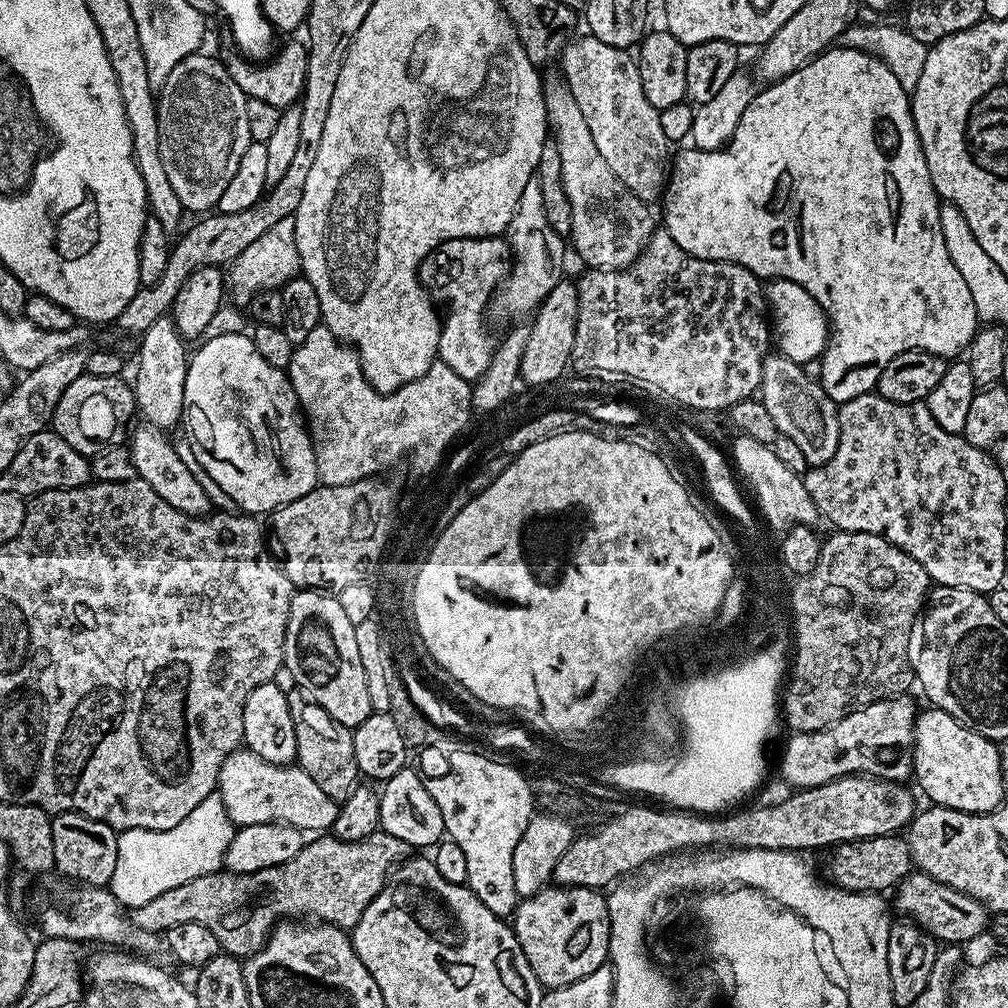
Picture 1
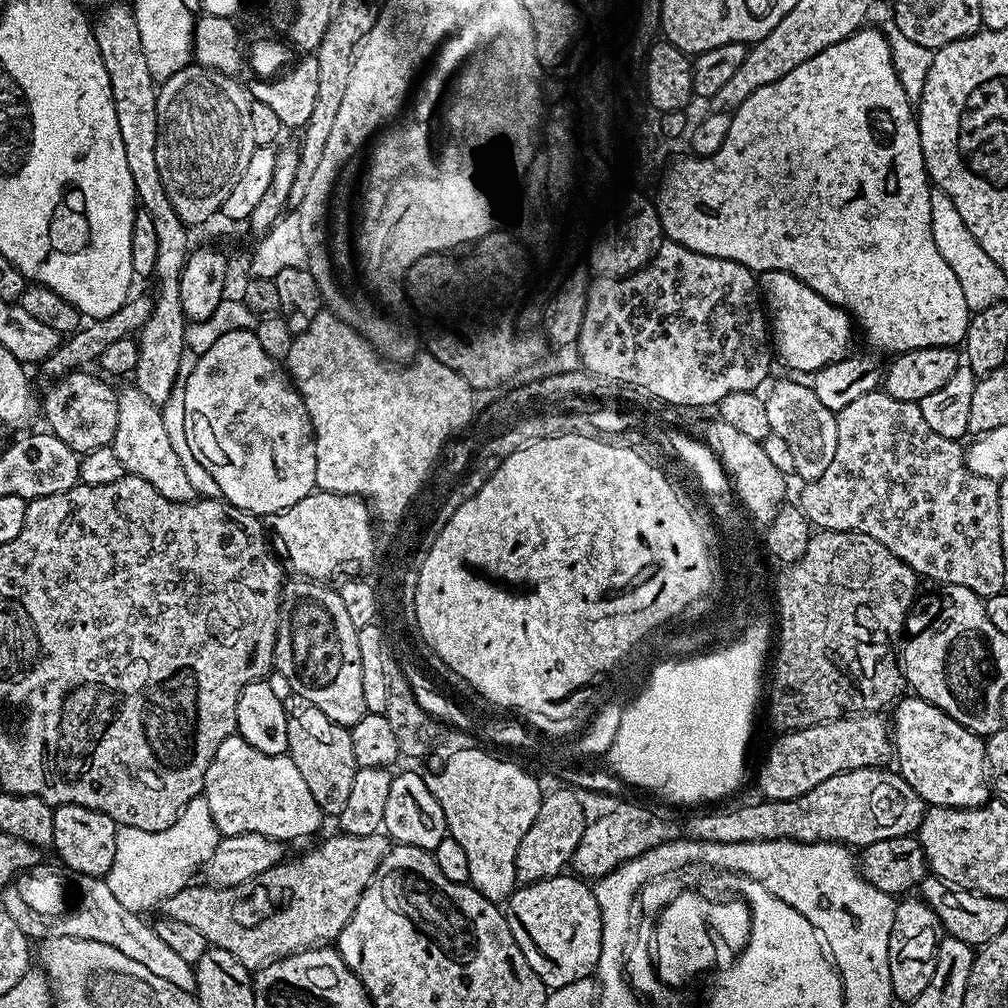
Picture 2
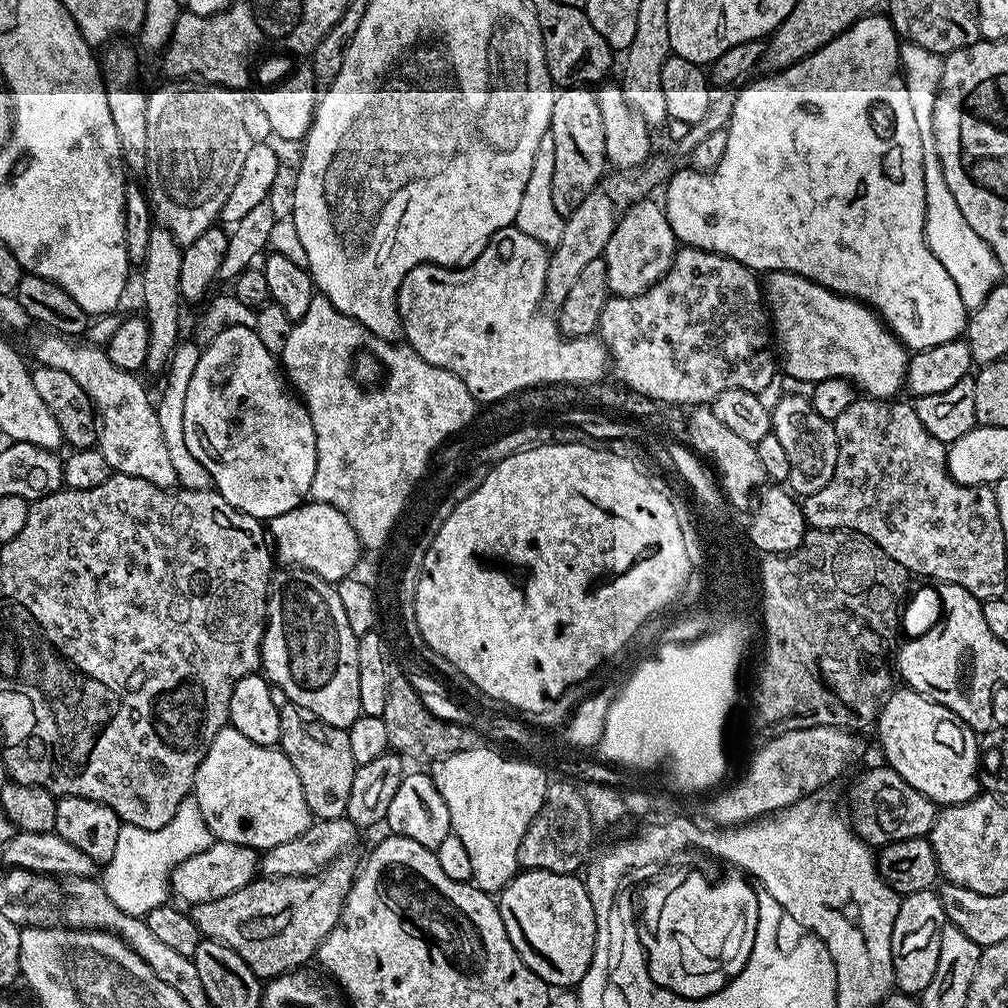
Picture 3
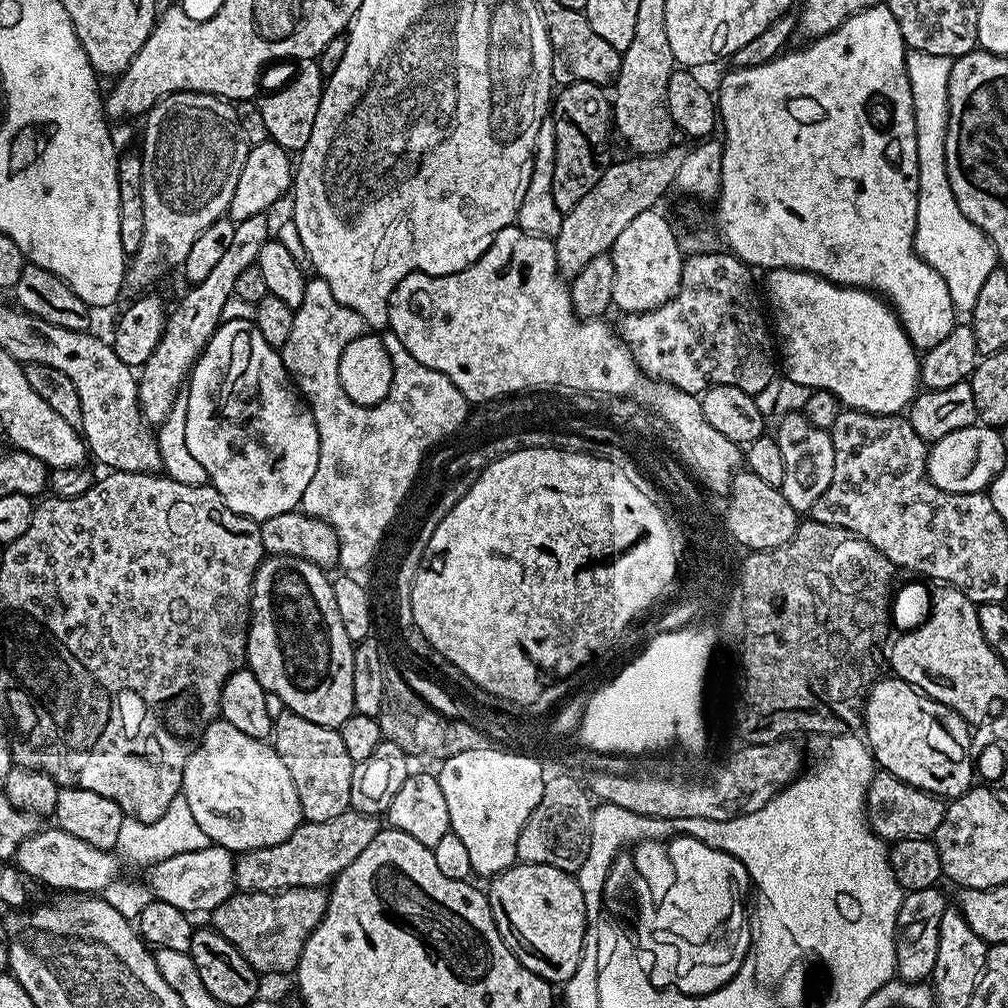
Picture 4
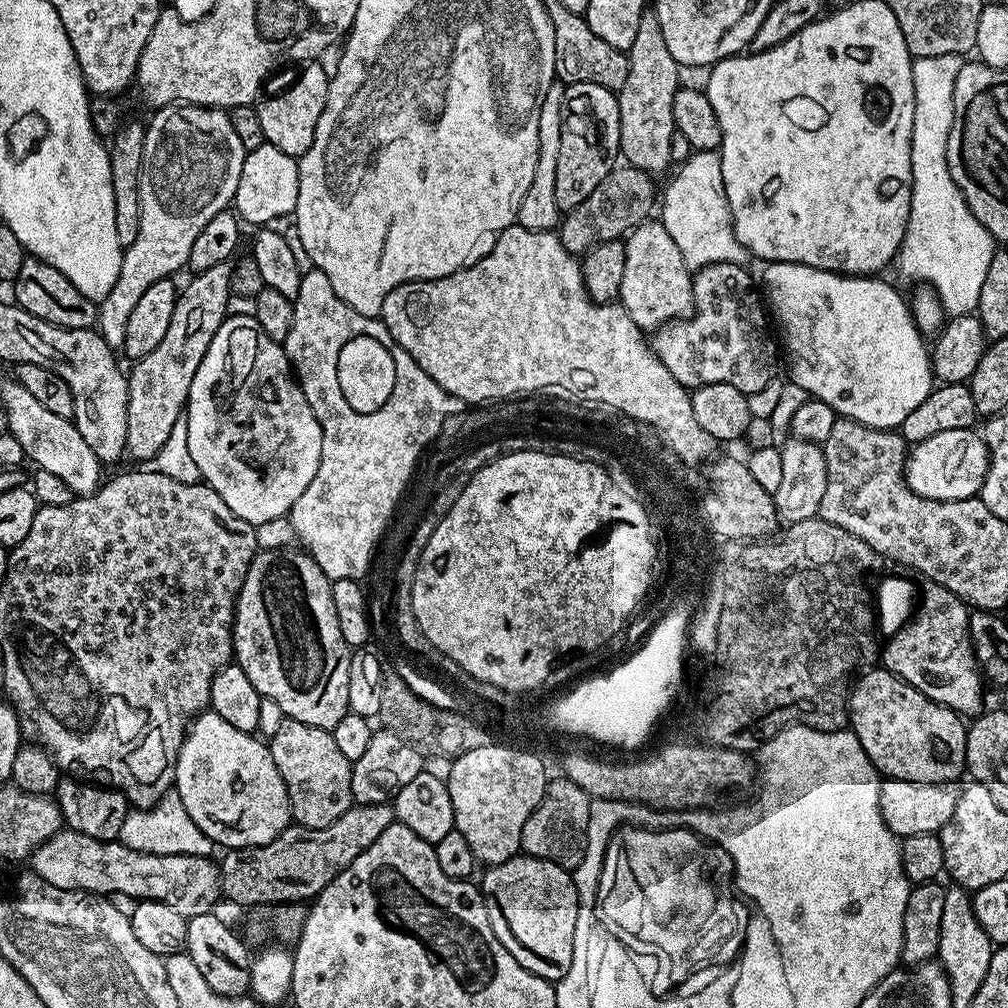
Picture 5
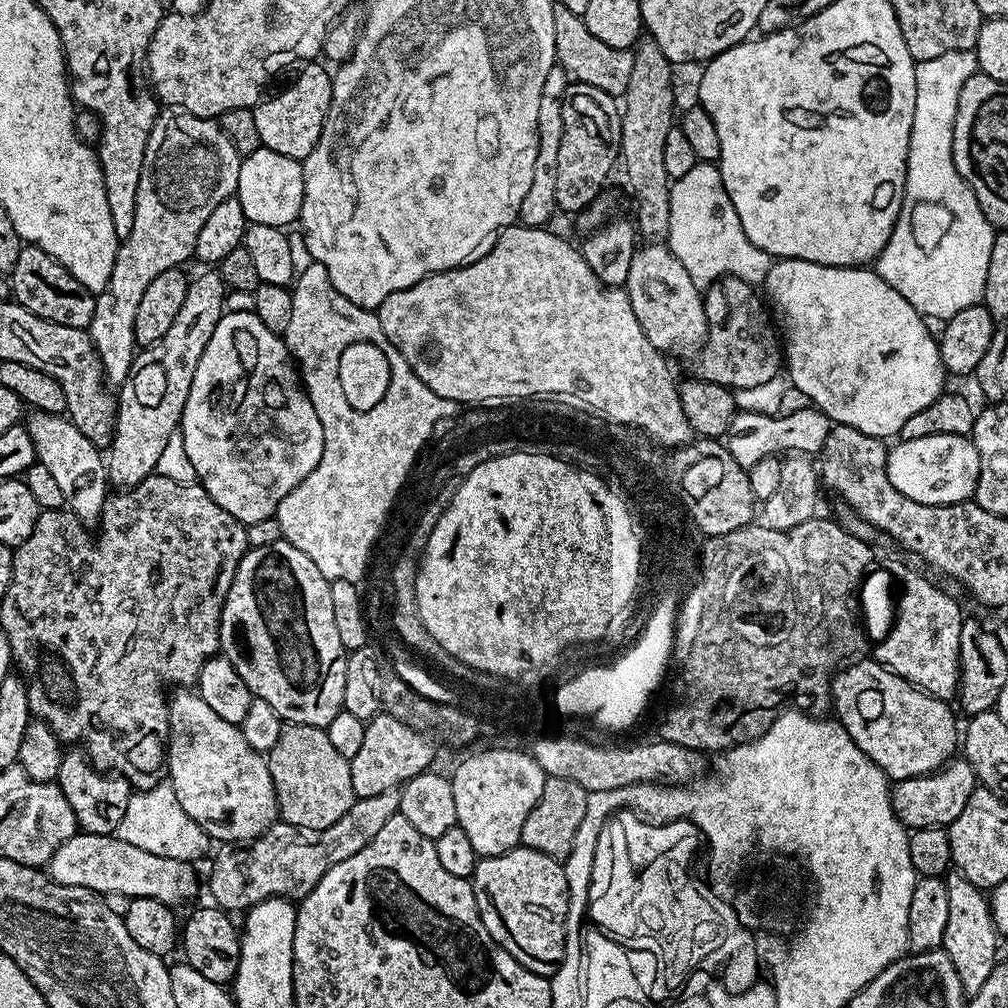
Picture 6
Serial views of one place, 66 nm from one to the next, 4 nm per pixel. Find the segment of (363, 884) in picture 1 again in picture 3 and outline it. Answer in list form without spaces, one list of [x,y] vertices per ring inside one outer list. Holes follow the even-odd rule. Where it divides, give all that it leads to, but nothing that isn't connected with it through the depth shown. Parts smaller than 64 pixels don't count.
[[[345,854],[330,861],[321,872],[315,872],[312,876],[274,876],[251,880],[246,886],[234,890],[234,894],[226,894],[226,898],[191,905],[190,915],[201,937],[230,946],[230,950],[234,950],[234,954],[238,954],[238,958],[242,958],[242,962],[246,962],[246,966],[250,966],[261,981],[267,982],[273,976],[303,969],[307,965],[304,963],[315,957],[320,944],[328,937],[330,930],[334,930],[342,914],[346,894],[350,894],[357,871],[358,860],[352,854]]]

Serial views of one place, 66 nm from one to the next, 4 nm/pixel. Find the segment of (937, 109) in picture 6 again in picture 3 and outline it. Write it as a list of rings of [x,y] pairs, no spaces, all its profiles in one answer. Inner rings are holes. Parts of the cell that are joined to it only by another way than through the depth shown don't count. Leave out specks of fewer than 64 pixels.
[[[907,42],[900,45],[900,70],[904,74],[904,85],[910,94],[910,107],[914,109],[914,118],[918,118],[918,130],[922,138],[922,150],[924,151],[924,181],[926,182],[926,242],[946,266],[946,274],[954,278],[954,286],[958,286],[958,294],[962,294],[964,307],[971,310],[982,306],[986,299],[986,294],[995,284],[1001,283],[1002,273],[998,258],[978,238],[977,232],[966,222],[962,210],[958,210],[958,202],[954,202],[954,194],[950,194],[950,186],[946,186],[946,178],[942,174],[942,168],[938,162],[936,153],[936,143],[932,133],[932,115],[934,114],[934,98],[940,89],[940,79],[942,78],[942,66],[944,56],[939,52],[926,50],[926,46],[909,44]]]

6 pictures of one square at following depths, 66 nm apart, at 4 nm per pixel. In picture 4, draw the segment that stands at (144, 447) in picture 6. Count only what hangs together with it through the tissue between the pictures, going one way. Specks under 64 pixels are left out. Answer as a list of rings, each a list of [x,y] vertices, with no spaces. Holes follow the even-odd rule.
[[[263,215],[235,221],[234,238],[223,257],[215,264],[214,270],[210,270],[209,276],[202,278],[202,282],[191,285],[187,289],[189,292],[177,302],[176,309],[167,313],[162,338],[154,354],[150,354],[150,358],[138,372],[138,402],[145,424],[159,426],[170,414],[175,399],[189,379],[196,359],[204,353],[204,347],[225,319],[224,307],[228,300],[233,299],[234,281],[242,275],[246,266],[255,264],[258,250],[262,250],[264,243],[270,239],[268,219],[267,215]]]

